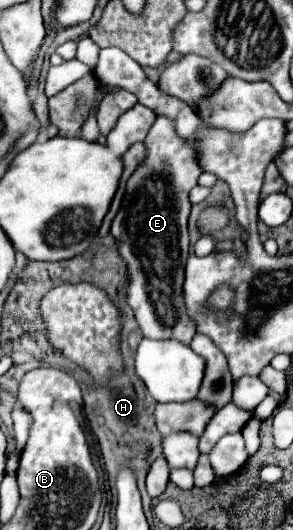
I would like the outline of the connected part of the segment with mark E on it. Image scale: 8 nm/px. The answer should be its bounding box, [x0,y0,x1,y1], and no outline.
[112,116,202,344]

